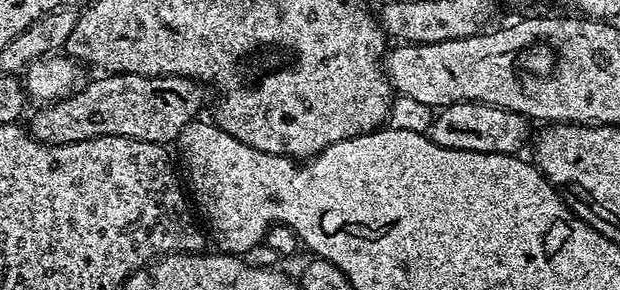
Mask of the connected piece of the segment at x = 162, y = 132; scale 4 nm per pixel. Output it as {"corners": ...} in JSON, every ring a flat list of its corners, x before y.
{"corners":[[135,73,98,75,95,81,64,100,43,104,28,124,28,132,46,145,67,145,116,135,169,146,177,142,187,123,201,114,198,112,202,109,202,89,199,82,188,77,149,77]]}

